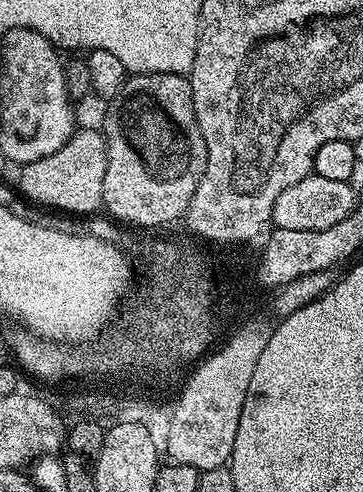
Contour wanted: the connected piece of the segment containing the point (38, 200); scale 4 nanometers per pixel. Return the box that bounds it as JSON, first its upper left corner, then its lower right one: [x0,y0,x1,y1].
[19,127,108,214]

